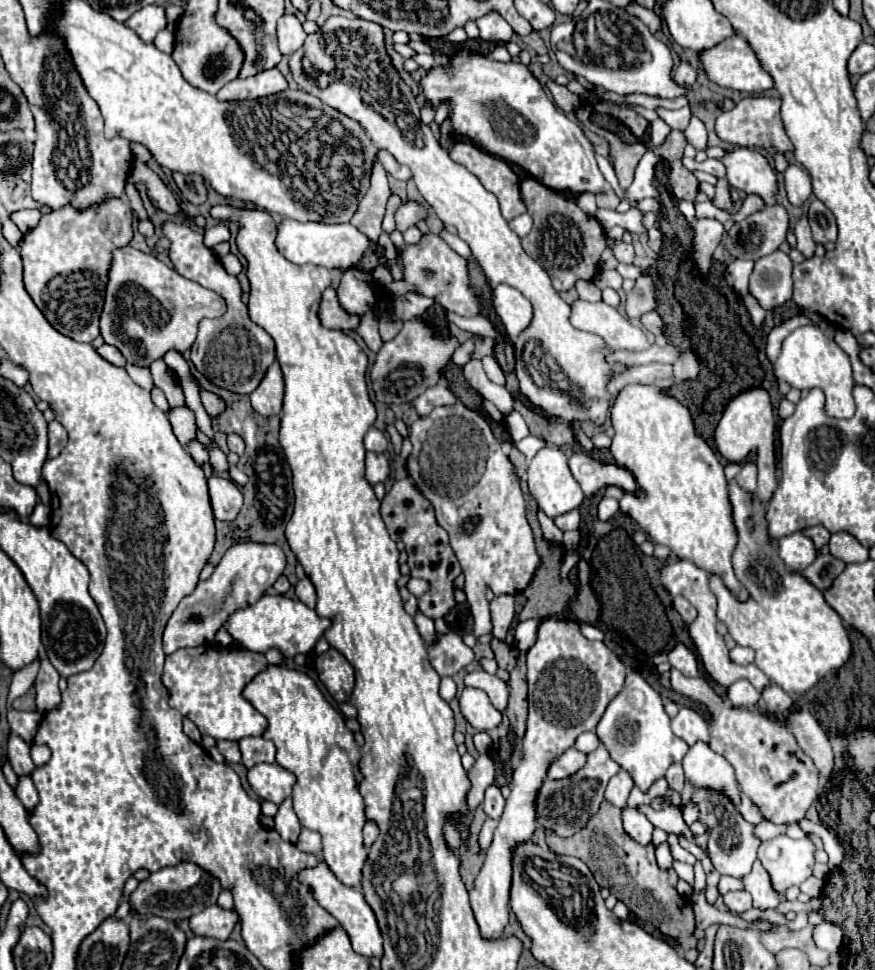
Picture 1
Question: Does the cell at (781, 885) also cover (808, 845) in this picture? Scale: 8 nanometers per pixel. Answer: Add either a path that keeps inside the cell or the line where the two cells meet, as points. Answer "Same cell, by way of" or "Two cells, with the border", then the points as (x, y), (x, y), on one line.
Same cell, by way of (796, 866)

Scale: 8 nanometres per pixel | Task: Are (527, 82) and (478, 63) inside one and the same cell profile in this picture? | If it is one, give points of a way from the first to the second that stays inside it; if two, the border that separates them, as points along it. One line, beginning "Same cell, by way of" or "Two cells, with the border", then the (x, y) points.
Same cell, by way of (526, 87)

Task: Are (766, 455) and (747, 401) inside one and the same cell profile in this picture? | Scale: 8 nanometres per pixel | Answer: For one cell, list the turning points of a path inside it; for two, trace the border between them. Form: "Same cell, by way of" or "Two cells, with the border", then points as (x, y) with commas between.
Same cell, by way of (758, 428)

